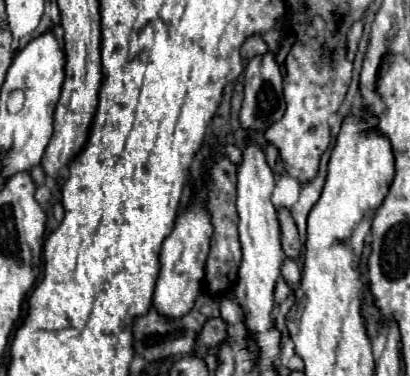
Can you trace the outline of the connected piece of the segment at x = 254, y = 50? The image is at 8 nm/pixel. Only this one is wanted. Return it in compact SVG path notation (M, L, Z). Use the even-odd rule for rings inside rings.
M252 36L244 42L242 46L242 58L244 60L250 60L250 58L256 58L256 56L264 56L268 52L268 46L264 40L260 40L260 36Z

